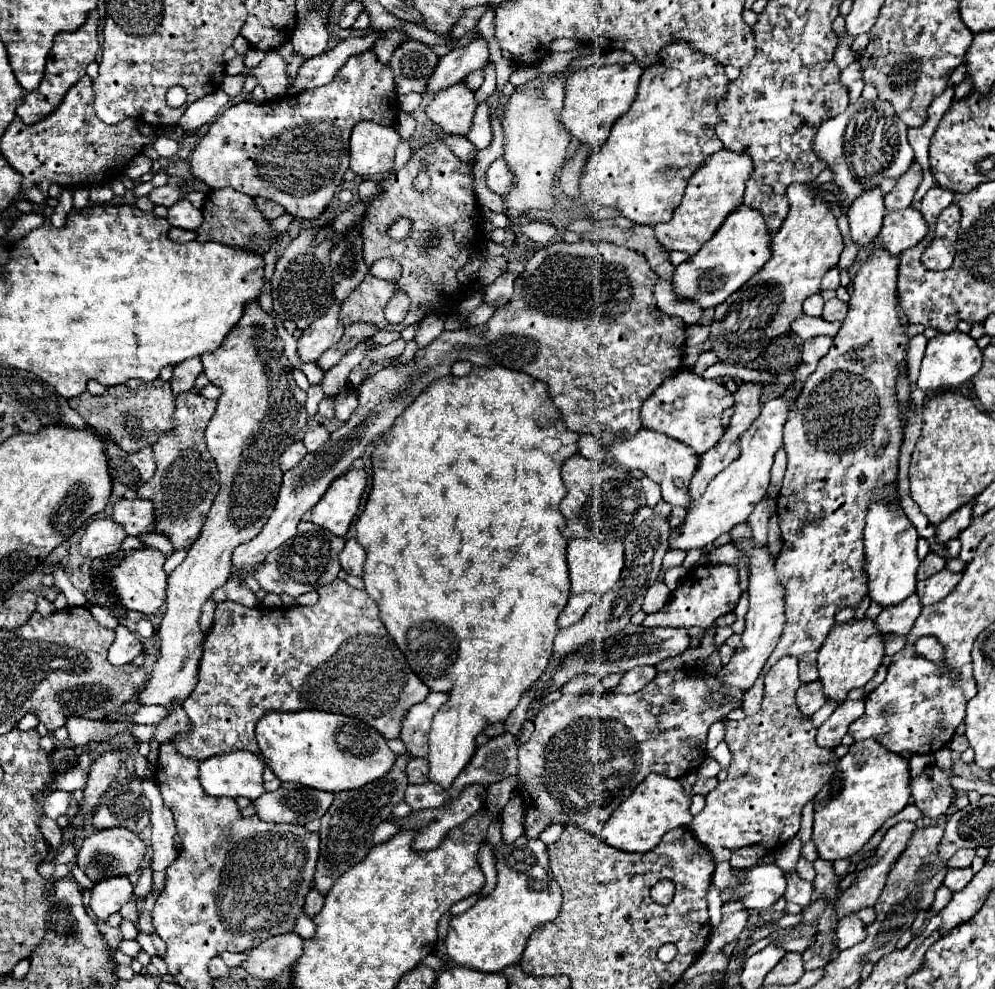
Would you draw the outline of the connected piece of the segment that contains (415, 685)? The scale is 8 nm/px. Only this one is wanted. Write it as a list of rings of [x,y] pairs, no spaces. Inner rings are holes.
[[[334,579],[318,589],[318,603],[310,607],[294,605],[288,609],[268,609],[258,605],[248,609],[230,601],[220,603],[216,607],[214,625],[204,639],[200,679],[182,705],[190,717],[192,729],[170,737],[168,743],[172,743],[180,755],[194,761],[206,761],[208,757],[240,749],[260,753],[254,739],[258,719],[266,711],[300,709],[344,713],[366,721],[386,739],[394,739],[400,733],[408,709],[422,703],[428,693],[430,689],[412,673],[402,651],[382,627],[374,599],[364,589],[350,587],[344,579]]]

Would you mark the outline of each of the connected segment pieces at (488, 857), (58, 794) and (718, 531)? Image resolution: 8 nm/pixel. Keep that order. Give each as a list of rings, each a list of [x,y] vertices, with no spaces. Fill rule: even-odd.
[[[486,843],[486,847],[480,853],[482,853],[480,867],[482,867],[484,875],[486,875],[486,885],[482,887],[480,895],[488,897],[494,891],[494,887],[496,887],[496,861],[494,861],[494,855],[492,855],[492,849],[490,849],[488,843]]]
[[[54,791],[44,801],[44,813],[50,819],[58,819],[60,815],[66,815],[68,813],[68,807],[70,807],[70,799],[72,799],[70,793],[66,793],[66,791]]]
[[[784,395],[770,399],[762,405],[760,415],[738,439],[738,459],[734,459],[724,471],[720,471],[706,487],[706,493],[696,503],[692,503],[684,525],[680,527],[680,535],[676,537],[676,543],[672,543],[672,549],[702,549],[706,545],[712,545],[722,533],[728,533],[734,525],[744,523],[748,519],[752,509],[764,497],[766,487],[770,483],[774,453],[782,447],[782,425],[786,423],[792,407],[794,401],[784,399]]]

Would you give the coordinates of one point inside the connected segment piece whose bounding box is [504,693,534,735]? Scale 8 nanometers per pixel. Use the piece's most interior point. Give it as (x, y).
(514, 721)

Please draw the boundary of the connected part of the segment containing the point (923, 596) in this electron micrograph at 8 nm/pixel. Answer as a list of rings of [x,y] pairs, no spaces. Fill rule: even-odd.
[[[948,569],[938,571],[936,575],[918,581],[916,583],[916,593],[922,601],[922,605],[932,605],[942,601],[948,593],[952,593],[952,589],[958,585],[958,581],[962,579],[962,573],[952,573]]]

